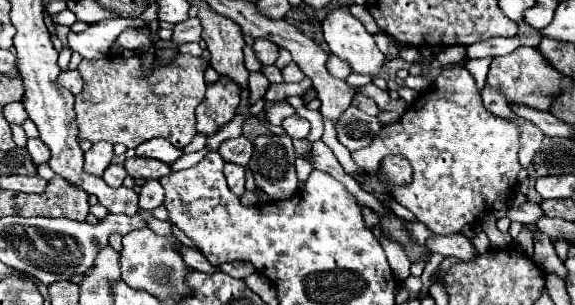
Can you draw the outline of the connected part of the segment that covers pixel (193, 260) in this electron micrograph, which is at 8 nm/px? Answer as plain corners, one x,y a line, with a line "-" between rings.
180,247
182,251
182,257
184,257
184,263
196,271
202,271
202,273
214,273
214,271
220,271
218,267
210,265
206,261
206,257
198,251
198,249
190,249
190,247

